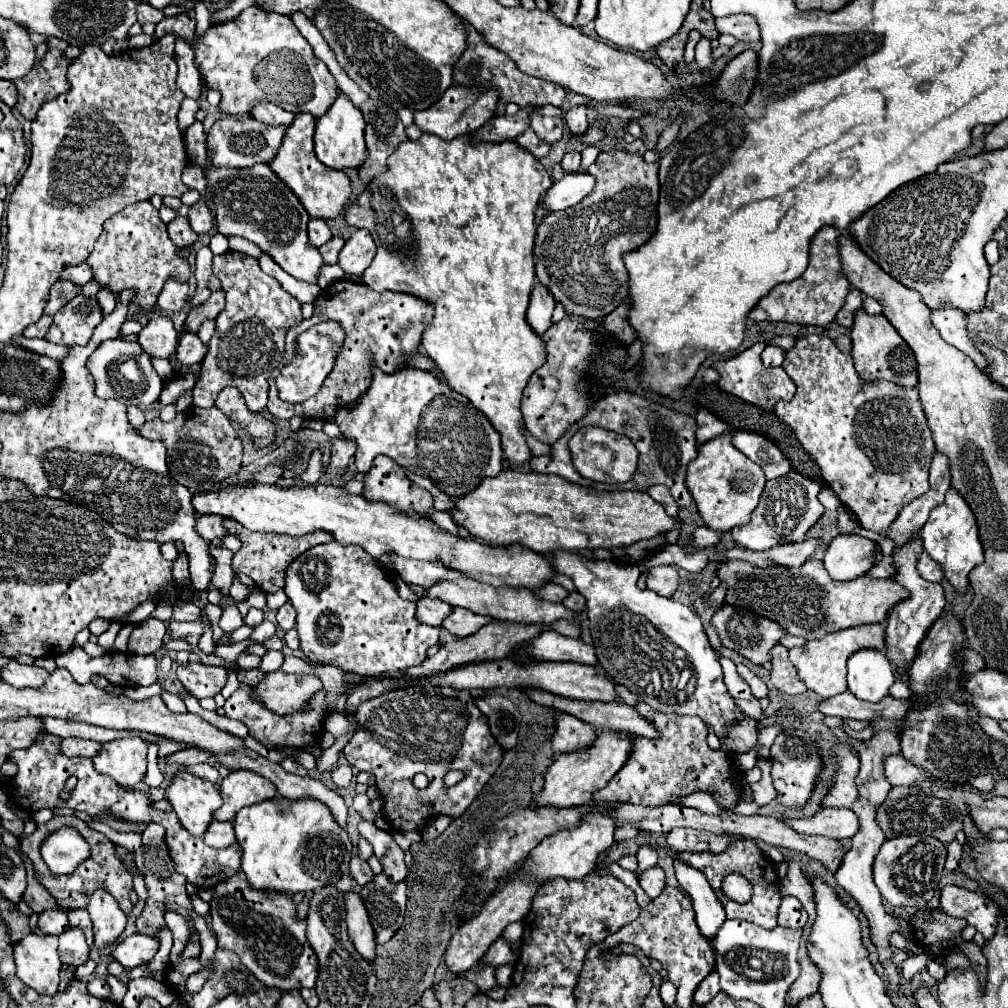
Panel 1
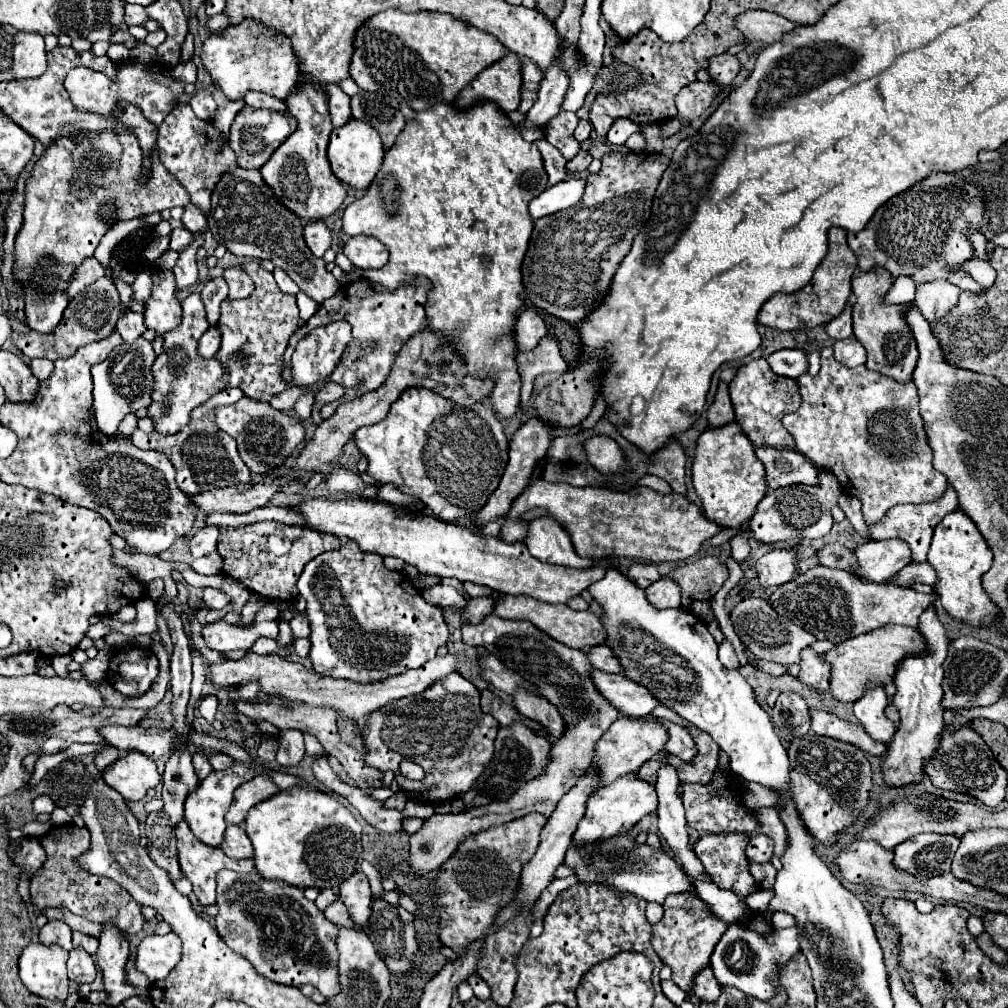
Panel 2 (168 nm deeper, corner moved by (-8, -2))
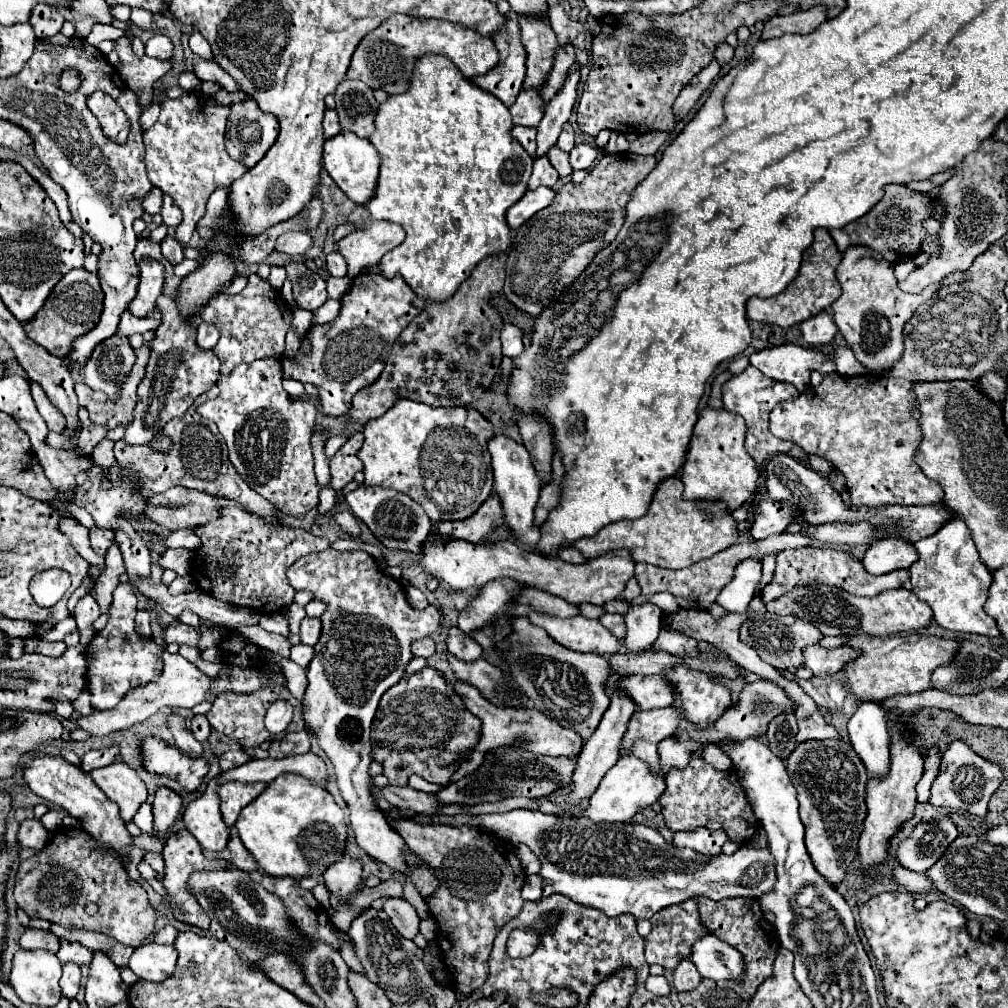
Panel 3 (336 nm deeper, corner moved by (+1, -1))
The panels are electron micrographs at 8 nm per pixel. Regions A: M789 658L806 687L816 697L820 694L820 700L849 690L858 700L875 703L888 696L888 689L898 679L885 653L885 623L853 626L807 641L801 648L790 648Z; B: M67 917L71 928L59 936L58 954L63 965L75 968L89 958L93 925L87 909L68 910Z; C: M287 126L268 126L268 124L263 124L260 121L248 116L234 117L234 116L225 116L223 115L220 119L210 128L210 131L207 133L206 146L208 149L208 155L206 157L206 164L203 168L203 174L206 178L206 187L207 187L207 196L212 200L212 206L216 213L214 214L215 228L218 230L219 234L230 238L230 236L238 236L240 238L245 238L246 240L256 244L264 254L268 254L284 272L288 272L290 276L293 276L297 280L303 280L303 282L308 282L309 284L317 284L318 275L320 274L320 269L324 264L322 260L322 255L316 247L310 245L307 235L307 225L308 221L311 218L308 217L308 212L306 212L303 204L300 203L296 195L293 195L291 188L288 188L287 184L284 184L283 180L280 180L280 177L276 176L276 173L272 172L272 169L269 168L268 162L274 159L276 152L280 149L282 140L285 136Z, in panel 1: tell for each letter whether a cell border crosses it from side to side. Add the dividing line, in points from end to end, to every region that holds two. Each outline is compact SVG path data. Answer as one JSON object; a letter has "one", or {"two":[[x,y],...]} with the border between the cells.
{"A":{"two":[[884,649],[860,648],[847,660],[847,689]]},"B":{"two":[[71,928],[77,927],[82,932],[85,943],[89,947]]},"C":{"two":[[208,153],[211,161],[218,167],[248,167],[259,162],[267,163]]}}

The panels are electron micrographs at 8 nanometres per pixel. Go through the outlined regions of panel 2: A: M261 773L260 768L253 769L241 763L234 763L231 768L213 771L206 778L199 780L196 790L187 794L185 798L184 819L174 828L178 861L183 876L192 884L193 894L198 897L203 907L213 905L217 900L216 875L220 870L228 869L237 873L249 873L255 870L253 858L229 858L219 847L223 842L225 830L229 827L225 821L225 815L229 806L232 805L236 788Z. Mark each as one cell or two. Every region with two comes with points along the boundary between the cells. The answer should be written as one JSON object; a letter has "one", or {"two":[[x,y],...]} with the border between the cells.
{"A":{"two":[[183,820],[201,841],[218,847]]}}

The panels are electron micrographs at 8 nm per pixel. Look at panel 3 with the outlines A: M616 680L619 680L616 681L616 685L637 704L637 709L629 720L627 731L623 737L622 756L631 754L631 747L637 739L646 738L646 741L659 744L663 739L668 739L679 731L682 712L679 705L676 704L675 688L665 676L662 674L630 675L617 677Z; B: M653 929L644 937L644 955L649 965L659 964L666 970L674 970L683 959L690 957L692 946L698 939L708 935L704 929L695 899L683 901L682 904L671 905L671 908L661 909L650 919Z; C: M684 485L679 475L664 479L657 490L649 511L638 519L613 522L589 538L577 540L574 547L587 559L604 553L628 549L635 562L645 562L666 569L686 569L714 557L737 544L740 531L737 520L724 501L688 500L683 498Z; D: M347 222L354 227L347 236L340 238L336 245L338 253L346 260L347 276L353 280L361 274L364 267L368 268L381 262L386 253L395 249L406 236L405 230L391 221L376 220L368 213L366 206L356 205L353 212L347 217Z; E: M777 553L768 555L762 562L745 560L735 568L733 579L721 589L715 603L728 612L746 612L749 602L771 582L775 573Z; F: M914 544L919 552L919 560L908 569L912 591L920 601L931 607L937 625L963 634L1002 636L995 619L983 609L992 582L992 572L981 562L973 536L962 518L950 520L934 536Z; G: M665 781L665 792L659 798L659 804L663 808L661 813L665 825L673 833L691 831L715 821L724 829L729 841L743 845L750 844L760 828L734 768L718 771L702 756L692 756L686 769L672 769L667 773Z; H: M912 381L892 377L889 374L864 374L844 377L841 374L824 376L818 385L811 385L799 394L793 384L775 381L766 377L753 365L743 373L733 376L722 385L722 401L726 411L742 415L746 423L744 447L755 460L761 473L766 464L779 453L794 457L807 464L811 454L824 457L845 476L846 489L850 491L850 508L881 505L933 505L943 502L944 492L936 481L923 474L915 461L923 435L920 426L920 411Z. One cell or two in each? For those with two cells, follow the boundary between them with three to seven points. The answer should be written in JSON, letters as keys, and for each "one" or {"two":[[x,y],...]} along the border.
{"A":{"two":[[676,704],[659,708],[637,708]]},"B":"one","C":"one","D":"one","E":{"two":[[761,562],[761,574],[755,587],[757,592]]},"F":"one","G":"one","H":{"two":[[799,395],[782,400],[770,411],[768,428],[779,438],[794,442],[807,455]]}}

